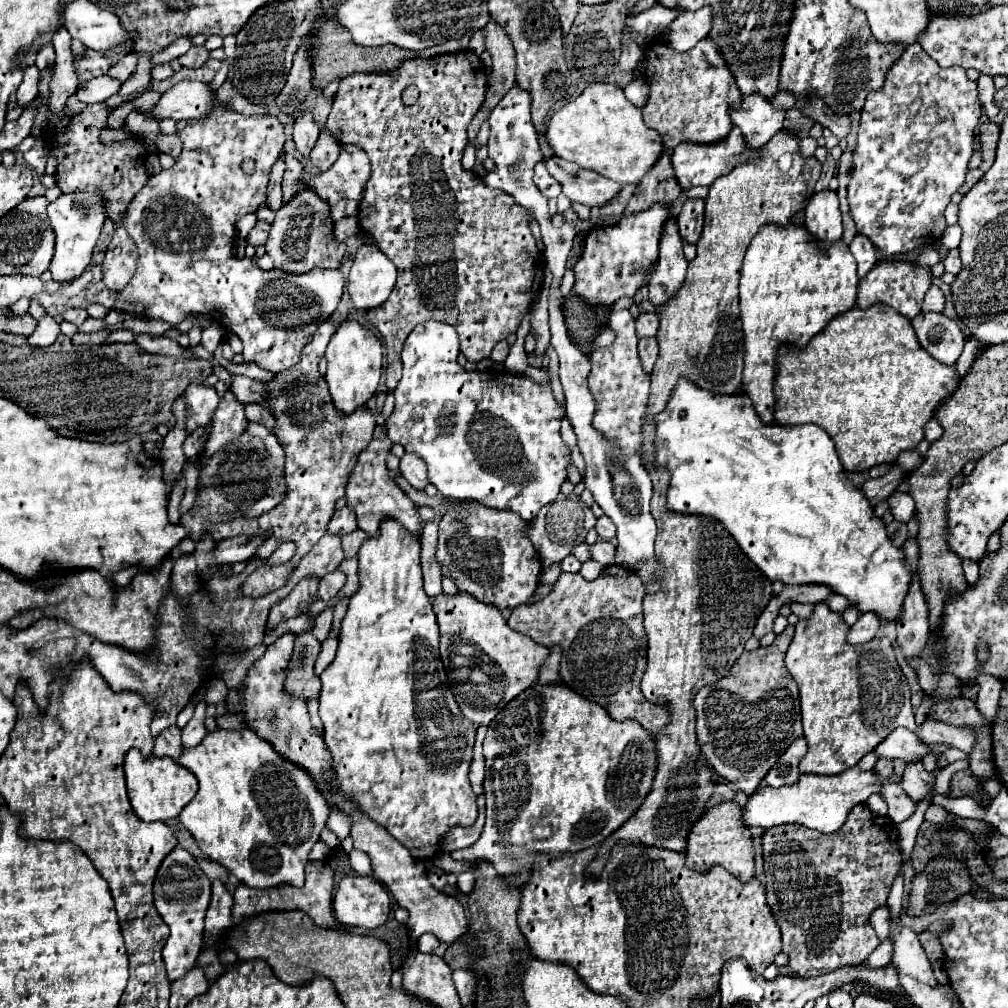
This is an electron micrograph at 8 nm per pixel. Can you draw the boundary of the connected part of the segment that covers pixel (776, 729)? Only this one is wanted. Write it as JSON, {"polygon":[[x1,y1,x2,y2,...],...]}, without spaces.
{"polygon":[[786,626,786,630,782,634,778,634,770,646,766,646,766,648,760,646,754,652,744,652,734,662,734,666,726,678,720,678,720,680,704,686,692,702,694,710,696,710,696,734,698,734,700,754,706,758,706,762,714,768,716,774,720,774,724,780,736,784,736,788,740,788,746,794,752,794,756,790,760,780,768,774,768,770,784,754,784,750,790,746,790,742,794,742,796,738,802,736,798,686,784,666,784,654,790,646,792,634,794,634,794,626]]}

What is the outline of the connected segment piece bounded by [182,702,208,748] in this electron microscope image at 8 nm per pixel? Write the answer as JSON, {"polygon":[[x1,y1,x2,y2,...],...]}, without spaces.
{"polygon":[[196,704,196,712,192,716,192,720,182,728,182,742,184,748,196,746,202,742,202,738,208,734,206,726,204,726,204,716,206,716,206,704]]}

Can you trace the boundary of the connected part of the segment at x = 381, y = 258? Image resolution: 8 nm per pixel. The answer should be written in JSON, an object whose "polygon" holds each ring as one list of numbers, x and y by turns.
{"polygon":[[362,244,354,256,348,276,348,292,352,304,362,310,380,306,392,292,396,282,396,266,376,244]]}

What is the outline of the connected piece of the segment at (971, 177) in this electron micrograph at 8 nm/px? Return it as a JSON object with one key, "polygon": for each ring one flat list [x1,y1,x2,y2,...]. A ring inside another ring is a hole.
{"polygon":[[980,168,970,170,968,176,966,176,966,180,964,180,964,184,958,188,958,192,960,192,960,194,966,194,966,192,968,192,968,190,970,190,970,188,972,188,972,186,982,178,982,176,984,176,984,172,982,172]]}

